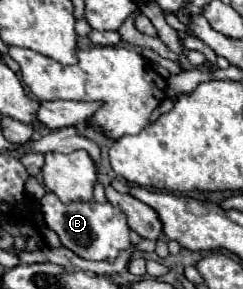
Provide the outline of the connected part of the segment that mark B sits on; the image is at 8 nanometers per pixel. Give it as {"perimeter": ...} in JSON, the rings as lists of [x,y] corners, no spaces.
{"perimeter":[[[47,191],[45,197],[39,201],[39,211],[43,215],[45,225],[57,233],[61,245],[75,255],[91,261],[115,261],[121,251],[129,249],[129,225],[127,219],[117,207],[111,203],[97,203],[91,201],[77,201],[77,203],[61,203],[55,193]]]}

